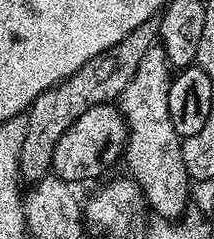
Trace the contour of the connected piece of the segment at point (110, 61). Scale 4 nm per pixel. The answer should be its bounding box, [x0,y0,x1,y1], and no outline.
[19,20,159,183]

